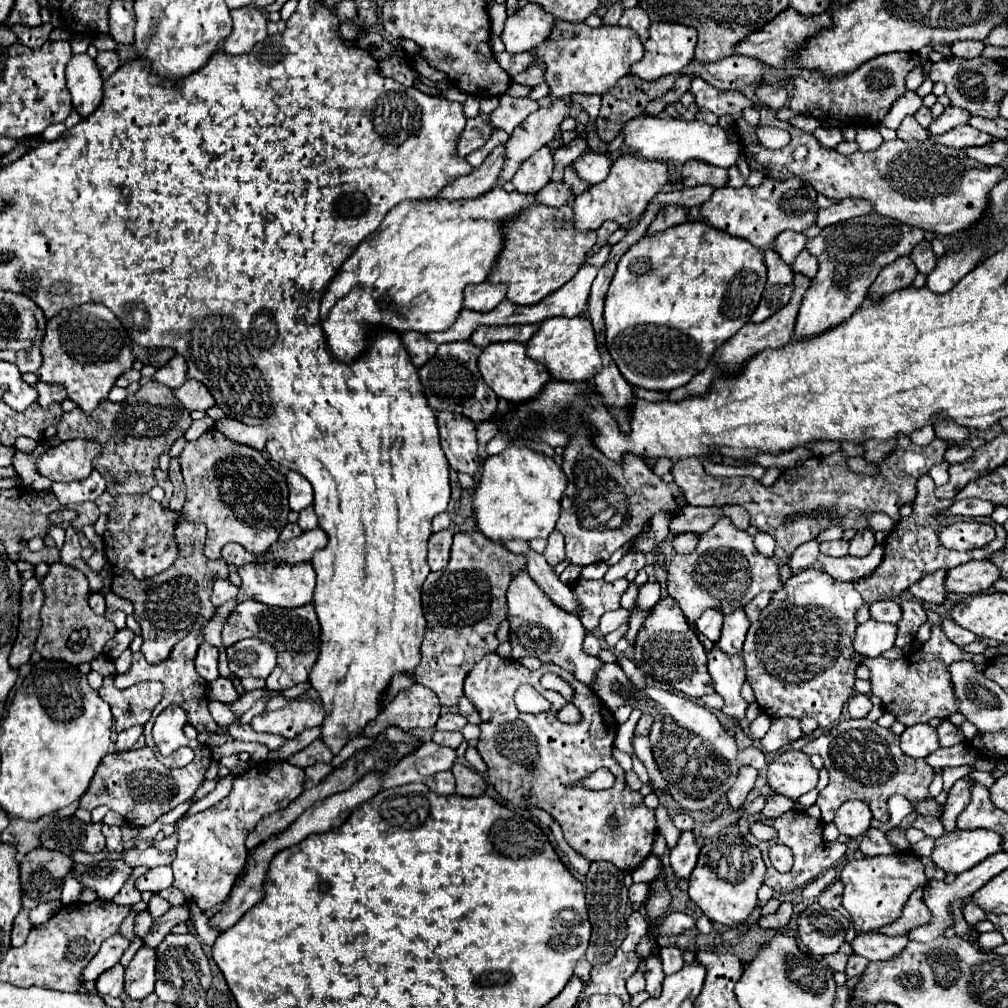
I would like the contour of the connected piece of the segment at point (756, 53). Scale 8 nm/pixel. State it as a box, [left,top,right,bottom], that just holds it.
[734,7,832,69]

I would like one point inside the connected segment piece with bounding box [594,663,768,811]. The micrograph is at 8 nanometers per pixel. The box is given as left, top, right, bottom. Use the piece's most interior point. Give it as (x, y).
(698, 760)

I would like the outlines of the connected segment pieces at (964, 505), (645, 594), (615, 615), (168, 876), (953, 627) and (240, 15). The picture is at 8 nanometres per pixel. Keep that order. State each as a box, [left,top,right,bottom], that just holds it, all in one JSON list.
[[948,499,994,517],[636,583,660,609],[600,609,630,635],[136,865,174,893],[942,619,978,645],[222,5,268,55]]

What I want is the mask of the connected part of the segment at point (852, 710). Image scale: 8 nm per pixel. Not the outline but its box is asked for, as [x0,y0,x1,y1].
[848,695,872,719]

